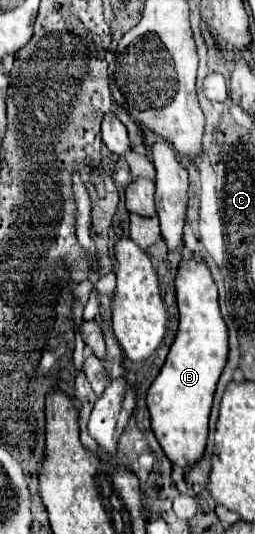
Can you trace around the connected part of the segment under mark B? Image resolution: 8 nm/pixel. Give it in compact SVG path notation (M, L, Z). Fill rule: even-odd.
M181 261L175 287L181 313L179 331L161 373L147 391L147 407L151 415L151 429L169 461L179 467L189 467L195 465L205 453L211 401L217 379L227 361L229 343L227 327L217 303L217 287L207 265L197 261Z

